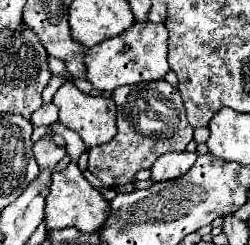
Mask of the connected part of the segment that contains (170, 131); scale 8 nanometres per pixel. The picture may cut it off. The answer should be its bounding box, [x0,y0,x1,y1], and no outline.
[89,80,193,188]

